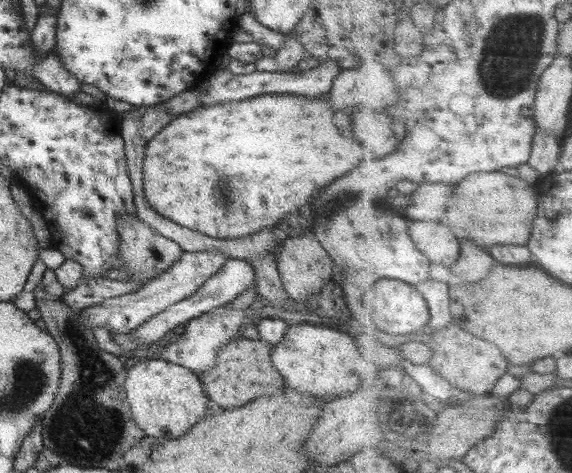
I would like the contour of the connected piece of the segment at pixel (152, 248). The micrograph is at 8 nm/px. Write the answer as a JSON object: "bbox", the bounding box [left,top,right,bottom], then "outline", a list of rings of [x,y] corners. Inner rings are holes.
{"bbox":[118,213,184,282],"outline":[[[128,213],[118,215],[118,234],[120,234],[120,253],[118,253],[121,261],[120,268],[126,269],[128,273],[128,277],[122,280],[124,282],[131,282],[137,278],[146,280],[158,272],[164,273],[164,270],[170,268],[184,253],[178,243],[160,235],[138,215],[128,215]]]}

